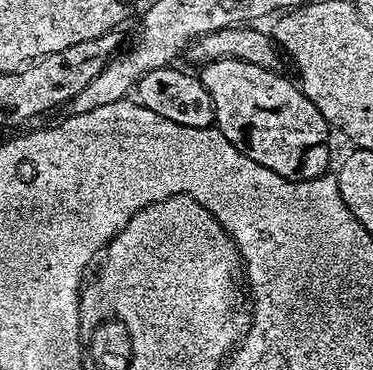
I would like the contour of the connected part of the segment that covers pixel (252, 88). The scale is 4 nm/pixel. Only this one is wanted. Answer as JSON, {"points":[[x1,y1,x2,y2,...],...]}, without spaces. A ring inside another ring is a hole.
{"points":[[243,60,209,61,200,75,212,98,214,124,240,154,268,166,280,178,311,180,327,175,332,129,293,79,281,76,274,68,261,68]]}

